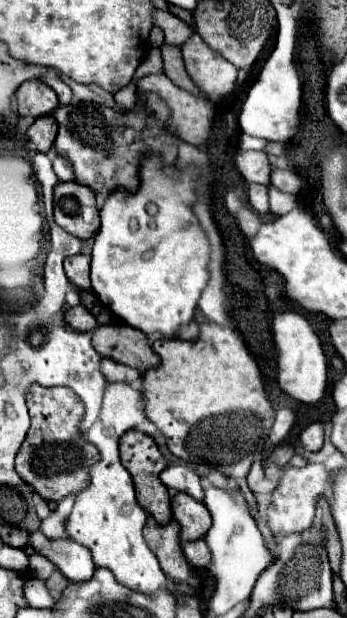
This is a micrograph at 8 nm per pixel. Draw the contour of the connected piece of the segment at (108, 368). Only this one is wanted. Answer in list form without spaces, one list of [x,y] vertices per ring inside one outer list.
[[[102,358],[100,362],[100,370],[102,374],[106,376],[108,382],[124,382],[124,384],[132,384],[140,378],[140,372],[136,368],[130,368],[130,366],[124,366],[124,364],[118,364],[110,358]]]

